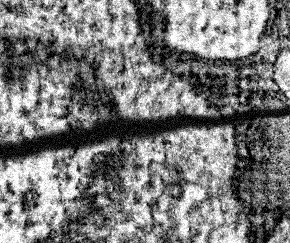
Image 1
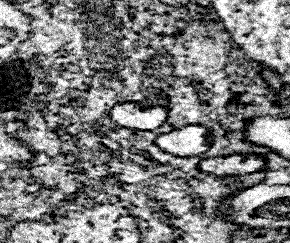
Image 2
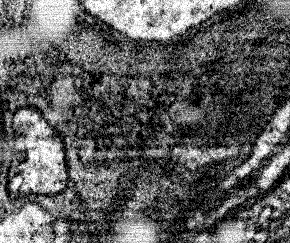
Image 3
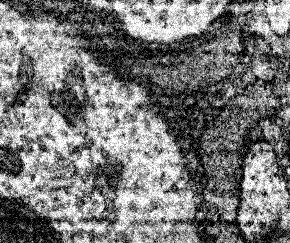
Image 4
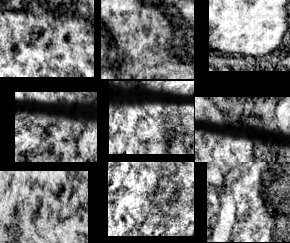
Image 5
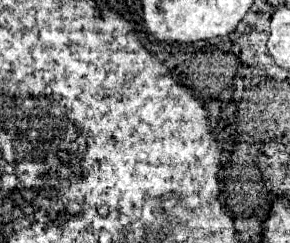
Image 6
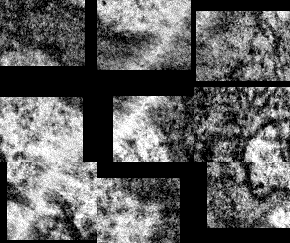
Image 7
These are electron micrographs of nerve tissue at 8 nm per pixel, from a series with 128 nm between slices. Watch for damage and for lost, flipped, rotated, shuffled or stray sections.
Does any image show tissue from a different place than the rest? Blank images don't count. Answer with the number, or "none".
2

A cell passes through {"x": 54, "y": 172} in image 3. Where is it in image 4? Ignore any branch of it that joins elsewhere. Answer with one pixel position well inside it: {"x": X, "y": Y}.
{"x": 265, "y": 206}

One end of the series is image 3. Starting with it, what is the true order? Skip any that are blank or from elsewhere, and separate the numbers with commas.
3, 7, 4, 6, 1, 5

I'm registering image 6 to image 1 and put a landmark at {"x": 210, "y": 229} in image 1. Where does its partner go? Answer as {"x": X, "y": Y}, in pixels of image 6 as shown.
{"x": 211, "y": 242}

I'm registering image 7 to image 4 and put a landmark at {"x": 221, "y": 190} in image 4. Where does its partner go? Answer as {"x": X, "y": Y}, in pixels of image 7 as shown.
{"x": 239, "y": 168}

